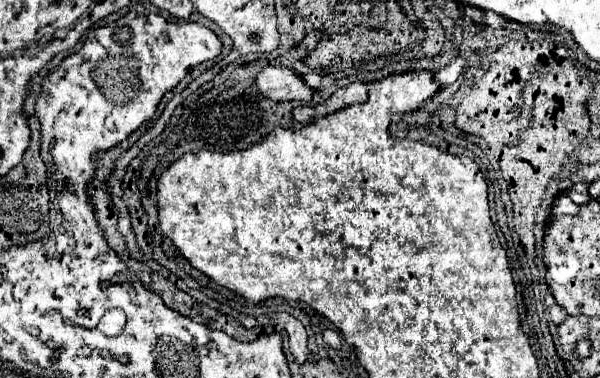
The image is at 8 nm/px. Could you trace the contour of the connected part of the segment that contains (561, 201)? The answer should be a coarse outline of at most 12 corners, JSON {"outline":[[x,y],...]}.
{"outline":[[566,194],[554,200],[552,216],[564,216],[578,212]]}

